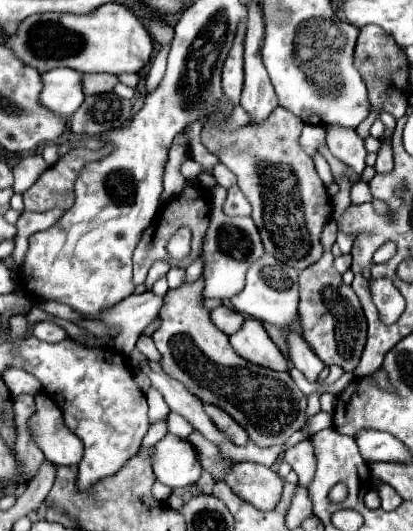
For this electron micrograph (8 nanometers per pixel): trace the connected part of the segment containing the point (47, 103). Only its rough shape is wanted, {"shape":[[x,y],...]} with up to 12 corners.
{"shape":[[79,71],[43,73],[39,103],[69,119],[85,99]]}

